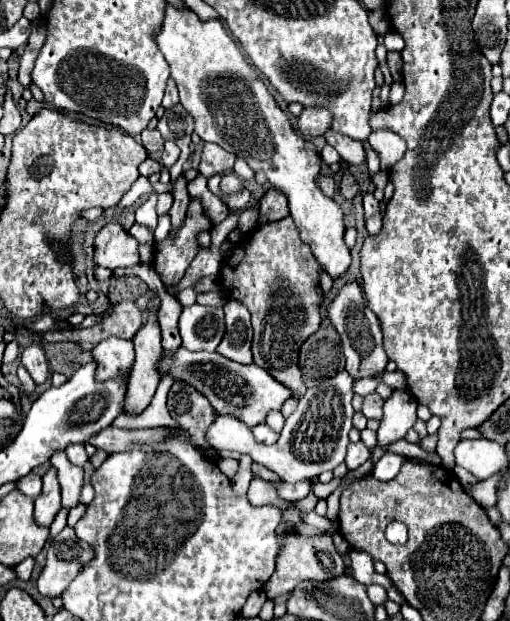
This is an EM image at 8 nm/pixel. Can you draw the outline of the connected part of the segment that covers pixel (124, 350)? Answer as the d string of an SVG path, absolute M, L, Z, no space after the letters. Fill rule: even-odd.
M114 336L100 340L92 348L92 354L98 364L98 372L96 372L98 380L108 380L118 374L126 374L128 366L134 360L132 342L122 340L122 338L114 338Z

